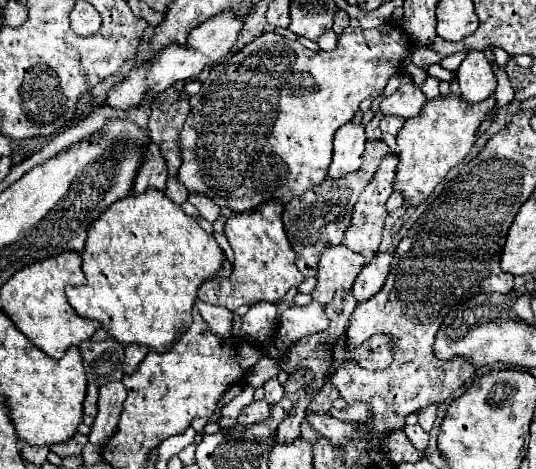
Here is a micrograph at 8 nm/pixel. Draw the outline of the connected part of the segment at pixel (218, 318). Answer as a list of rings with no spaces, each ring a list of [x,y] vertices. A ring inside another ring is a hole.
[[[195,300],[195,306],[199,308],[203,320],[209,324],[211,332],[215,332],[219,338],[233,336],[233,312],[231,310],[207,304],[203,300]]]

